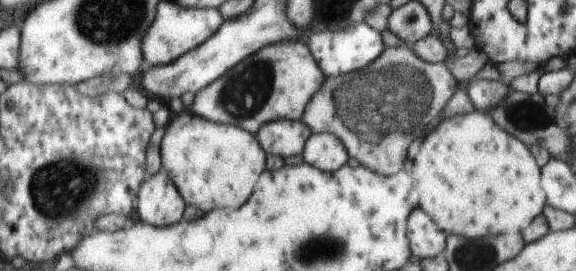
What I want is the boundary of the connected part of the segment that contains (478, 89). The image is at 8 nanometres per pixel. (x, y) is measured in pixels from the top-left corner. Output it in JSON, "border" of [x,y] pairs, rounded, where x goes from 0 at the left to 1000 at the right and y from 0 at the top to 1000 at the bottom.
{"border":[[[821,288],[811,306],[809,347],[825,410],[849,413],[884,347],[882,310],[873,295]]]}

